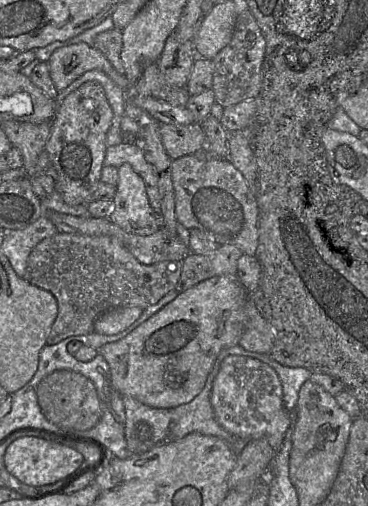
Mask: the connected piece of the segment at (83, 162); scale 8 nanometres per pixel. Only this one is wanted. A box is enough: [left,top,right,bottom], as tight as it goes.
[45,81,114,204]

